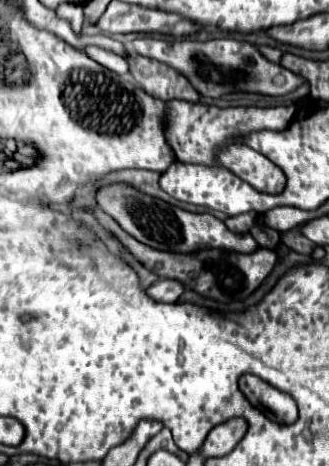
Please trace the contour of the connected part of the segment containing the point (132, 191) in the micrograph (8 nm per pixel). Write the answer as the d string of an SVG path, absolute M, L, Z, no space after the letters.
M110 183L100 185L96 191L96 203L98 207L108 213L126 233L130 233L134 239L138 239L144 245L150 245L160 251L180 251L180 253L192 253L202 247L218 247L226 251L250 251L258 247L254 237L248 235L236 235L228 231L228 227L216 219L212 213L190 213L180 207L174 207L158 197L146 195L138 191L136 187L128 183Z

